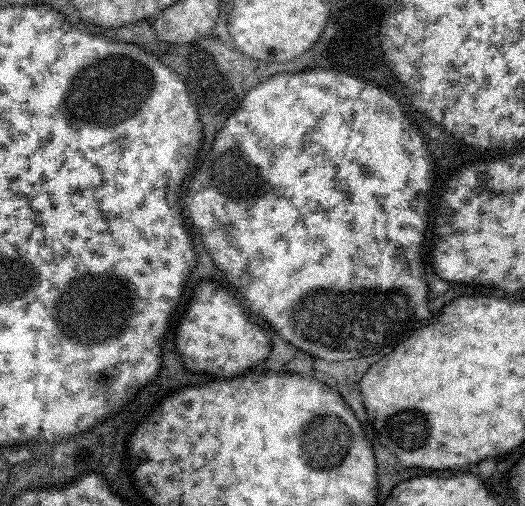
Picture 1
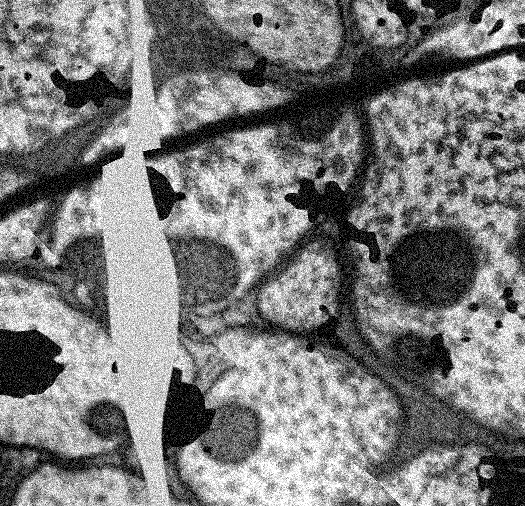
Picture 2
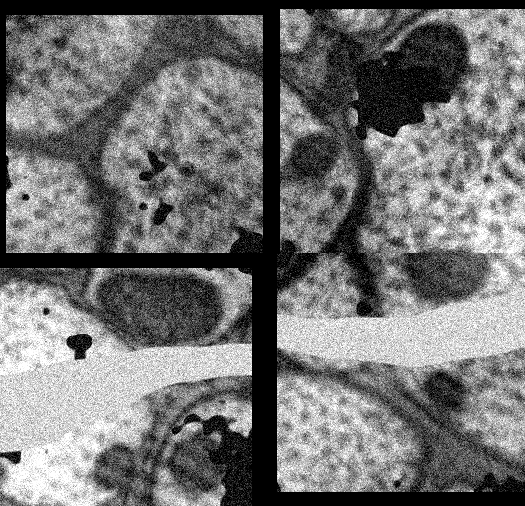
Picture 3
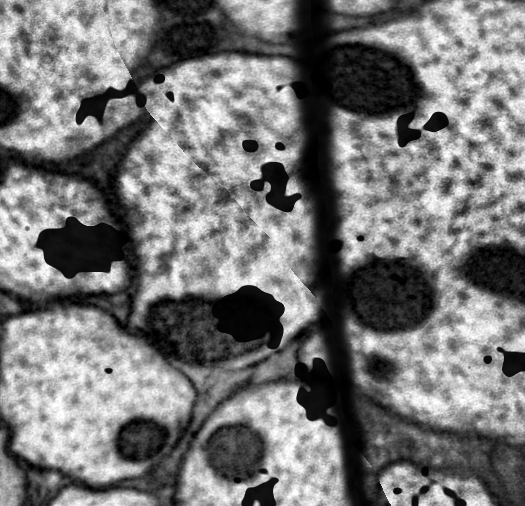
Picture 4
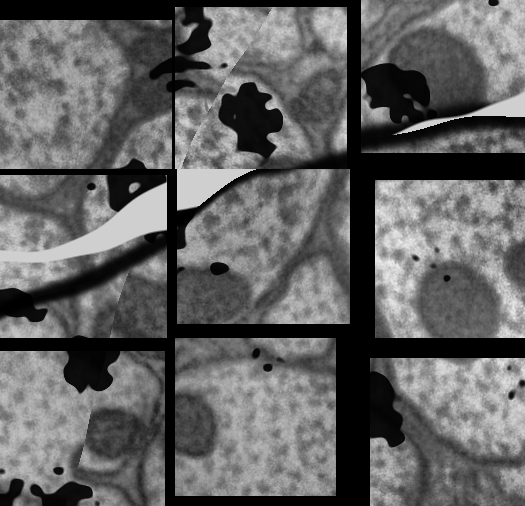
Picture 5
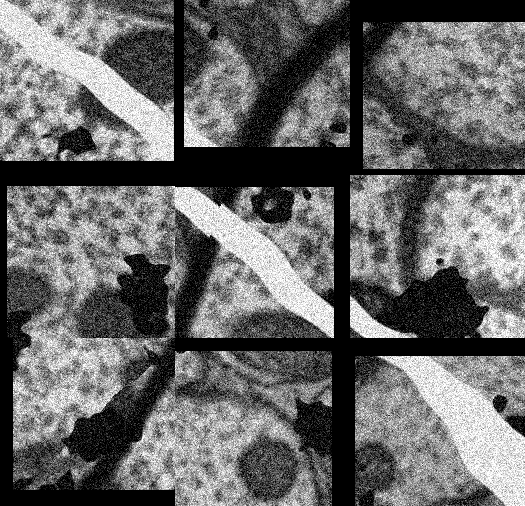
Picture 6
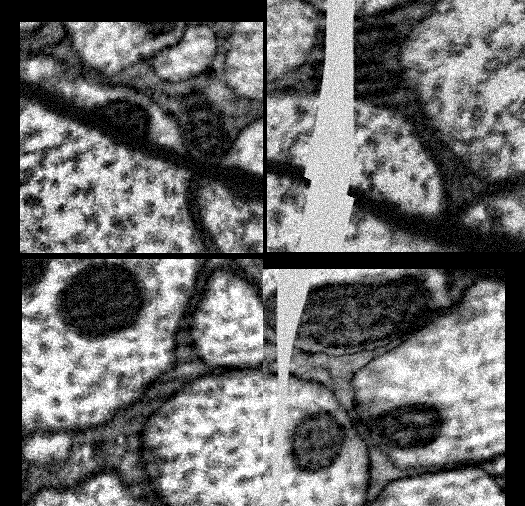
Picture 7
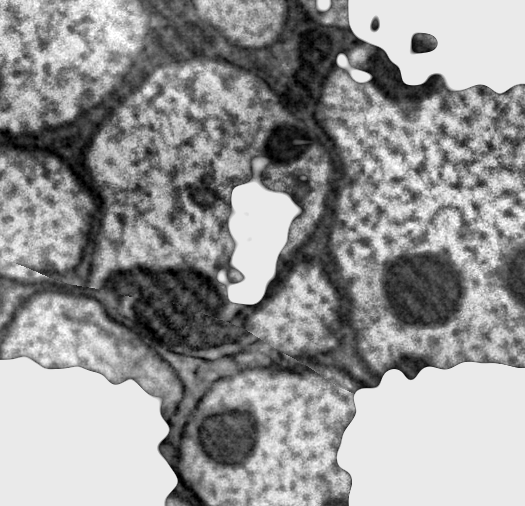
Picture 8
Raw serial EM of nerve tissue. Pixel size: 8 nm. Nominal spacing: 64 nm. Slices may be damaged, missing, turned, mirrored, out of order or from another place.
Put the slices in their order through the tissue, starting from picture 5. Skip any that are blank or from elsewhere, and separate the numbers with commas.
5, 7, 1, 4, 6, 3, 2, 8

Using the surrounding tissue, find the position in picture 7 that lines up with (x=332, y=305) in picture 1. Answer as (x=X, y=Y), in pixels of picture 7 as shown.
(x=336, y=297)

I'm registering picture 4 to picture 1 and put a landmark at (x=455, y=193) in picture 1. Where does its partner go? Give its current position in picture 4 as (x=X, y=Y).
(x=89, y=205)

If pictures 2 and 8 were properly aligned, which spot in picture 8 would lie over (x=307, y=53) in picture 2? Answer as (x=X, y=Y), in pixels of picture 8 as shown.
(x=252, y=31)

